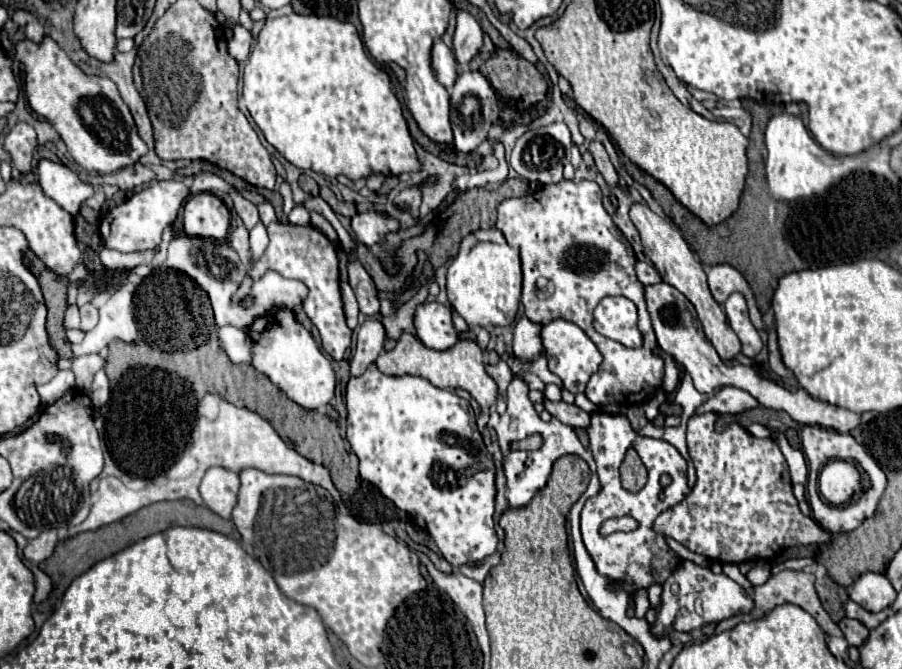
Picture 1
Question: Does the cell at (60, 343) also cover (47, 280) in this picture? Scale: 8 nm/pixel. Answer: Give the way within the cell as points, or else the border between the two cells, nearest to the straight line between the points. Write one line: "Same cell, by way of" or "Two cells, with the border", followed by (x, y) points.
Same cell, by way of (57, 312)

